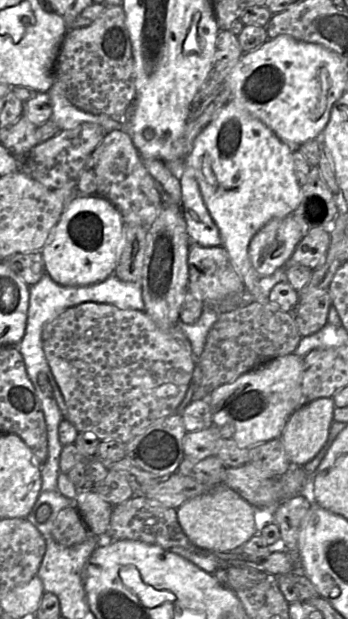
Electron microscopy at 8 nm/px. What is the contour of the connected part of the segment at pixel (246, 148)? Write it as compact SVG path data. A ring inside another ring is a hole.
M228 102L219 115L197 136L193 143L191 152L183 159L183 162L186 162L187 165L191 166L195 170L196 179L200 185L204 201L219 227L222 246L227 250L233 265L241 276L245 285L246 293L256 302L268 301L268 291L261 285L262 277L256 273L251 264L249 257L249 244L253 236L269 221L293 215L301 203L302 186L299 184L295 173L294 152L294 146L282 140L262 121L247 113L240 106L236 106L235 103Z

